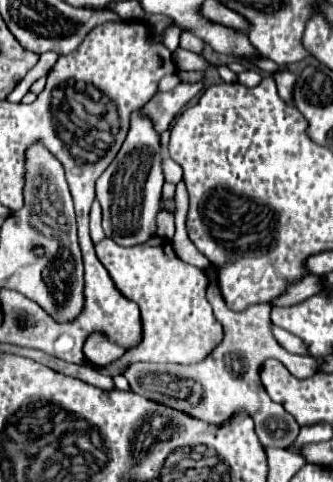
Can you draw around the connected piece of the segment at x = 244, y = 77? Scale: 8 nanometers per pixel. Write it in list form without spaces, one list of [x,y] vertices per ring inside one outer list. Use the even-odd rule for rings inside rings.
[[[253,69],[238,74],[238,82],[250,88],[257,86],[262,80],[261,75]]]

